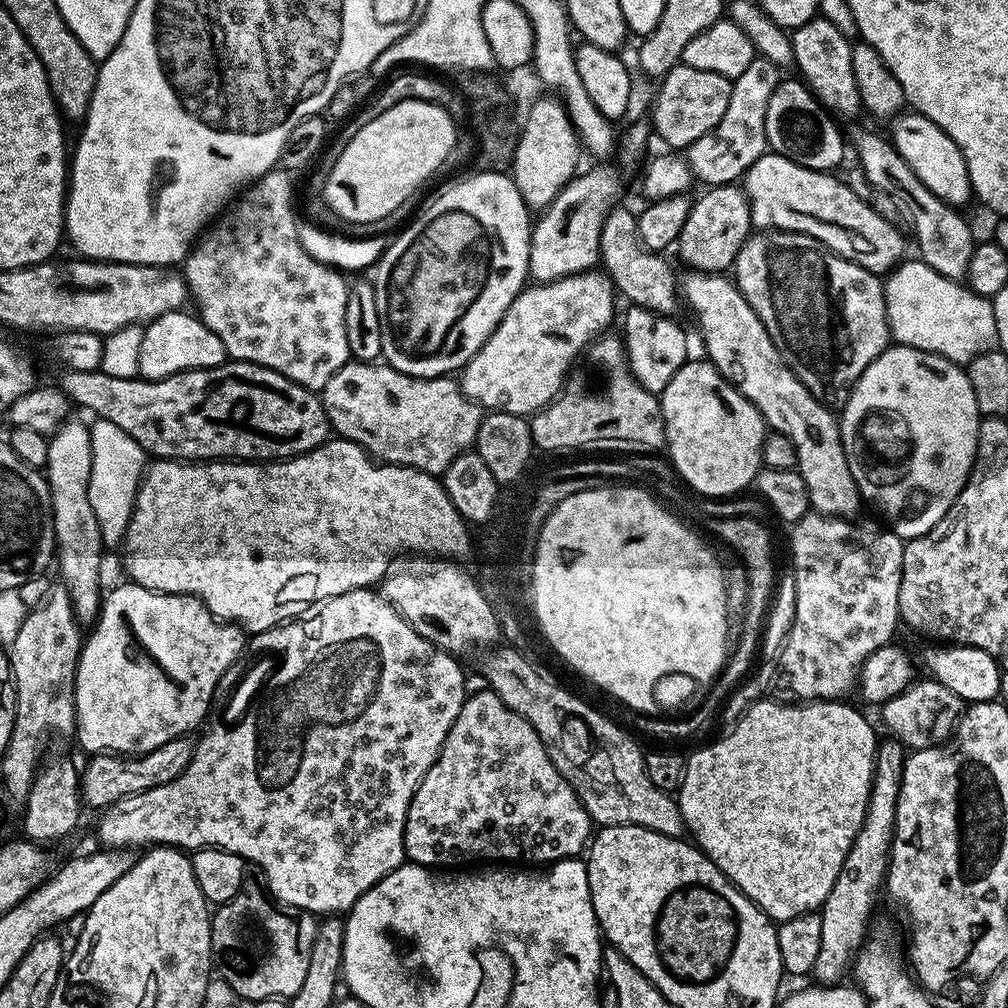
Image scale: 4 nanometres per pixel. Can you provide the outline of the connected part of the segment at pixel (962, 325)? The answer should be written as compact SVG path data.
M919 258L905 259L887 273L884 280L884 301L888 330L897 345L933 352L961 366L969 364L978 354L993 351L997 347L992 300L987 296L979 296L961 281L938 274L938 270L934 270Z

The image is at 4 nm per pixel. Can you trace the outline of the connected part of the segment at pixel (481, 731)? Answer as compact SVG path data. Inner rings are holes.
M483 691L473 696L471 693L465 699L434 766L426 770L426 778L422 778L410 802L404 827L405 857L413 864L425 866L468 866L471 860L547 866L558 860L579 857L594 832L588 811L556 769L550 754L546 754L546 746L534 726L512 712L496 692Z

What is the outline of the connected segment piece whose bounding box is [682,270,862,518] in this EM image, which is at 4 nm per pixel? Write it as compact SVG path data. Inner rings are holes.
M695 270L687 274L689 276L682 280L682 296L688 299L700 323L707 359L726 378L740 376L738 387L741 394L760 411L765 425L773 432L786 434L790 442L794 442L796 468L806 482L809 505L823 516L855 517L862 505L860 487L854 482L854 474L850 474L840 437L840 421L833 409L816 401L808 387L788 369L766 326L762 326L758 314L754 314L727 275Z

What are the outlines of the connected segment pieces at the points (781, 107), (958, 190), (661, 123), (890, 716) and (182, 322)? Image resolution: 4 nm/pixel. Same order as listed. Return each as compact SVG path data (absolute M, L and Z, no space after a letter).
M781 79L774 94L770 94L770 106L766 106L766 138L769 149L779 156L798 162L812 172L831 173L836 170L832 168L838 167L844 160L844 140L836 129L837 121L816 99L812 89L799 79L796 80Z
M915 110L901 112L891 121L890 127L892 145L896 147L898 154L902 154L906 166L910 166L910 170L918 174L926 190L930 190L935 196L953 206L961 206L960 204L966 203L968 199L973 199L972 183L966 170L964 155L962 150L958 150L954 138L946 134L946 130L942 130L934 122L930 122L930 118Z
M683 62L669 70L659 81L650 109L650 124L669 144L672 150L687 150L691 144L698 142L702 134L716 131L722 114L732 97L733 81L722 74L710 74L710 70L694 70Z
M933 678L925 679L917 679L909 684L882 706L884 724L892 731L889 733L908 750L930 748L947 741L955 733L956 724L966 707L965 702L953 690L947 689Z
M167 312L144 328L142 350L138 354L138 366L143 379L161 380L179 372L188 372L191 368L217 368L219 364L225 363L222 338L207 328L199 315L189 312Z

